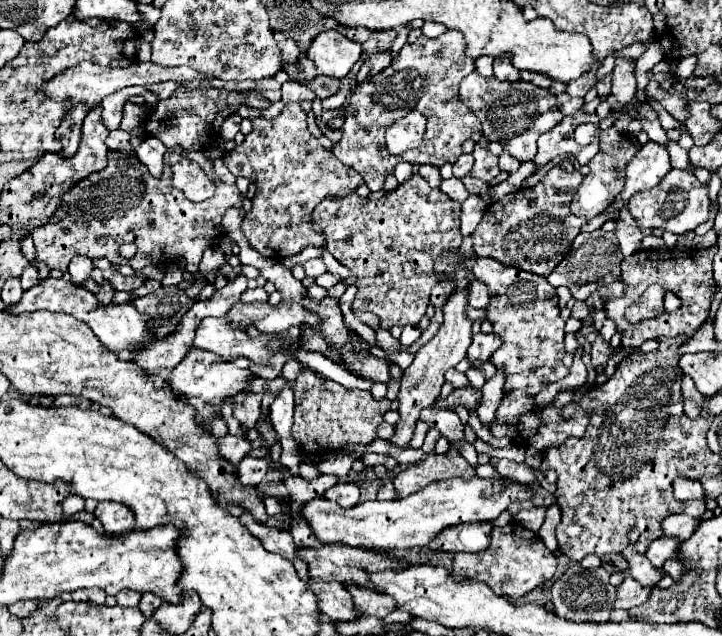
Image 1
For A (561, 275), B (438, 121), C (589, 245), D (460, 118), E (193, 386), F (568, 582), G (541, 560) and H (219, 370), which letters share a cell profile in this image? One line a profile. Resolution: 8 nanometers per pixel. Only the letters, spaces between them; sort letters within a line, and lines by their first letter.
A C
B D
E H
F
G

